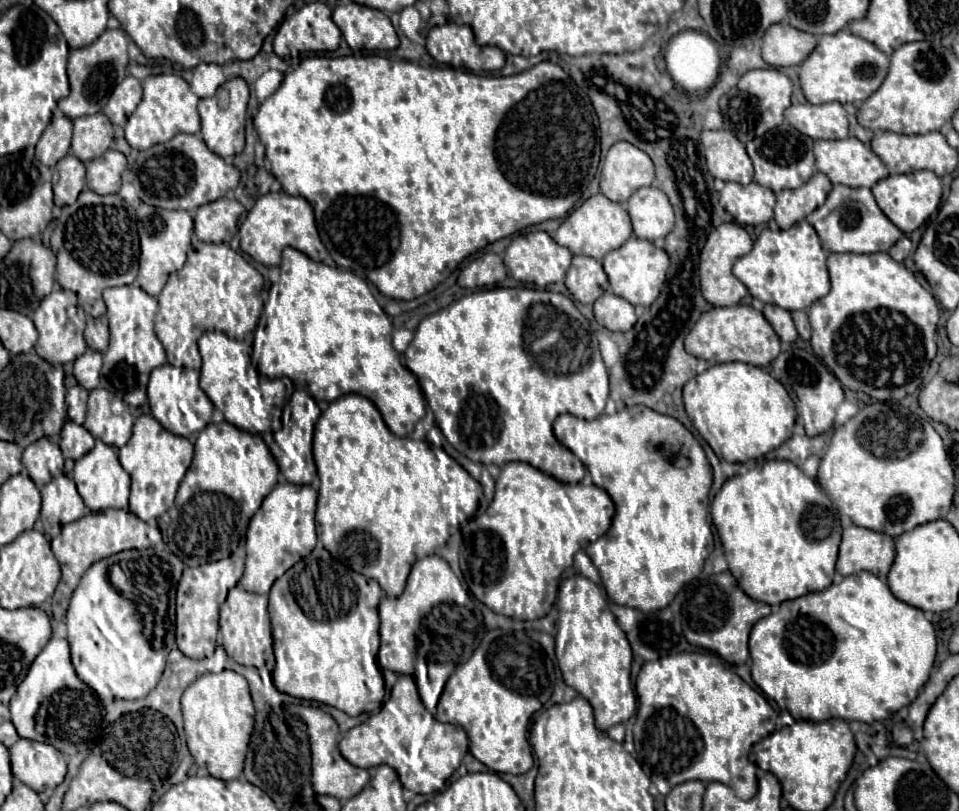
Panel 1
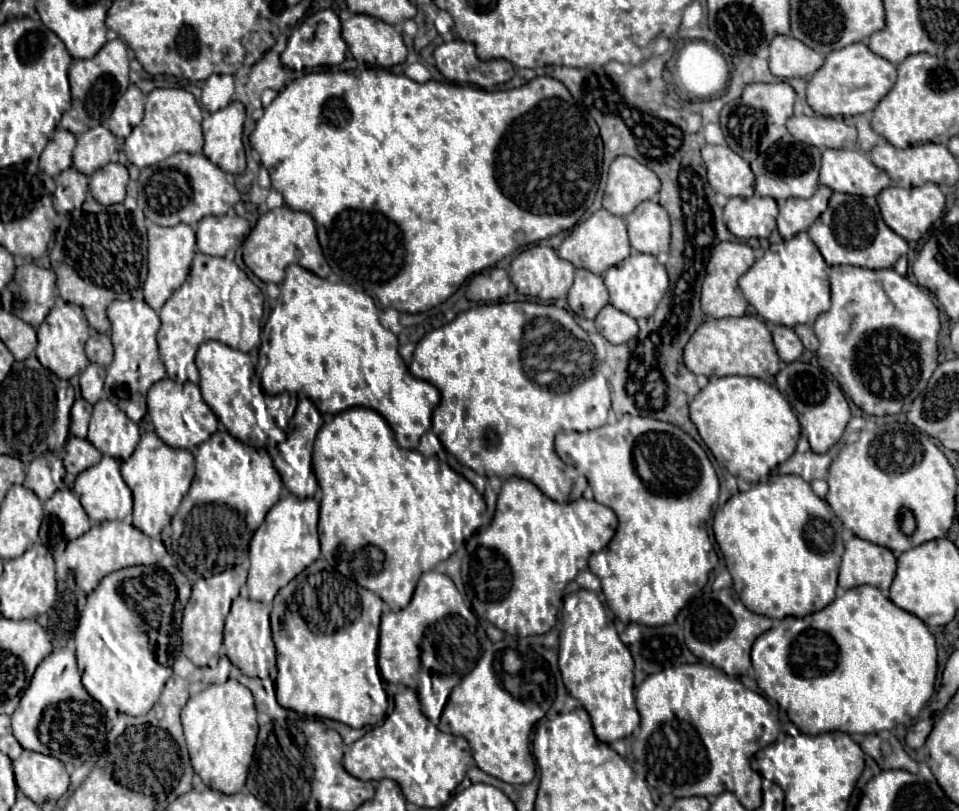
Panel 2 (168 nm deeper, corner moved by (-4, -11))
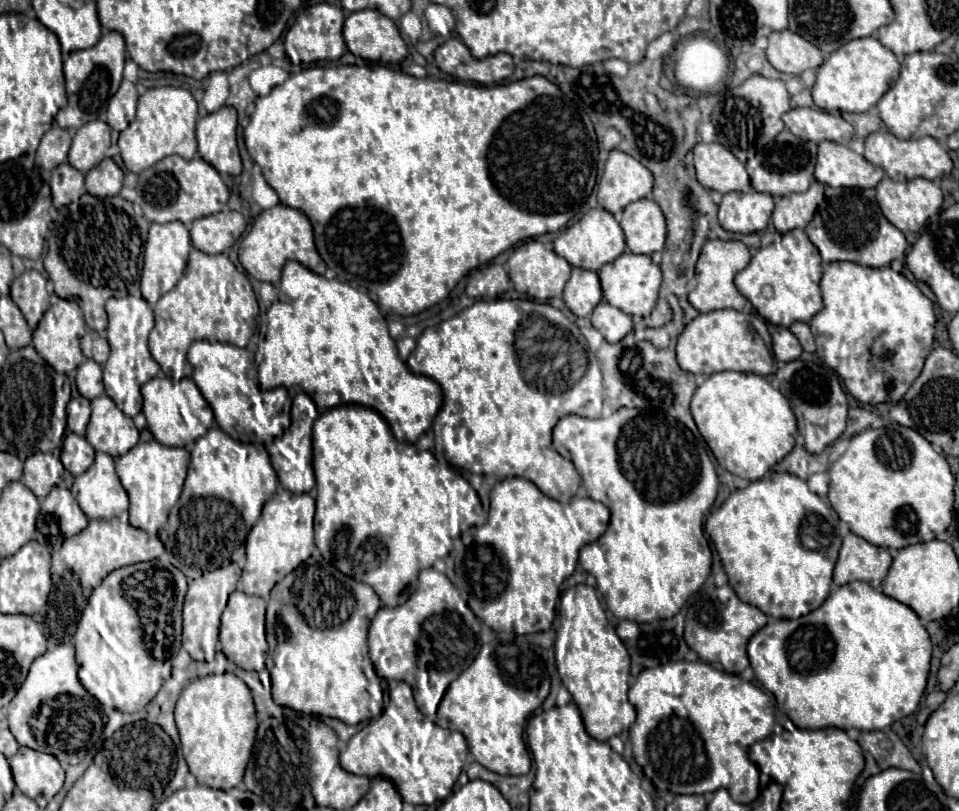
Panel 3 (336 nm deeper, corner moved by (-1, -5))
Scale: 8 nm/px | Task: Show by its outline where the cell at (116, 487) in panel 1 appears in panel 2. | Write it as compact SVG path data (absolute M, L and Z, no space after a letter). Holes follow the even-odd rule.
M103 456L95 466L87 468L85 472L81 472L75 480L73 492L79 496L89 520L93 522L101 522L101 520L123 520L131 514L133 510L133 496L131 490L127 488L127 484L121 478L119 472L119 462L111 456Z

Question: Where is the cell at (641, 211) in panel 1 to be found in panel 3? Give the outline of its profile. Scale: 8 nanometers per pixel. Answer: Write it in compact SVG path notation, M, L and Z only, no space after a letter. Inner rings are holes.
M642 198L624 208L620 226L626 234L626 246L634 254L652 254L664 250L666 220L654 200Z

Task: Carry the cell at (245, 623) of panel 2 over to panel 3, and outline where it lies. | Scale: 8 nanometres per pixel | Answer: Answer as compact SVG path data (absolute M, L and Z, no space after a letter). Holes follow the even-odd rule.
M236 590L230 594L228 606L222 614L222 626L220 626L220 644L222 652L228 660L232 660L242 670L264 670L268 642L264 636L264 608L266 602L256 596L248 596L242 590Z

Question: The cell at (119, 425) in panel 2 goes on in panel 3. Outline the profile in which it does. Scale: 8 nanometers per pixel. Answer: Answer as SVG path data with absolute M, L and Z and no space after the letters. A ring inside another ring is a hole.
M102 394L92 400L92 418L88 422L86 440L96 452L106 452L116 458L136 446L138 430L132 418L118 410L112 398Z

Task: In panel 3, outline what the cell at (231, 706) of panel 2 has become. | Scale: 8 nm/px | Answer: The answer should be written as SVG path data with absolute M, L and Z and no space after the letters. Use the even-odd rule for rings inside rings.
M234 674L204 676L190 682L176 702L176 726L182 752L198 784L230 790L242 784L244 770L251 760L256 736L256 712L248 686Z

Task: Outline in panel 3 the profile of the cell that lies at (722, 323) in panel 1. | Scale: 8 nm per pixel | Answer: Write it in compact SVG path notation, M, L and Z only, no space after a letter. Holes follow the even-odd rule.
M714 310L694 318L678 336L676 358L682 370L692 374L716 374L724 370L754 372L768 376L774 372L774 356L768 344L766 322L758 314L738 310Z

